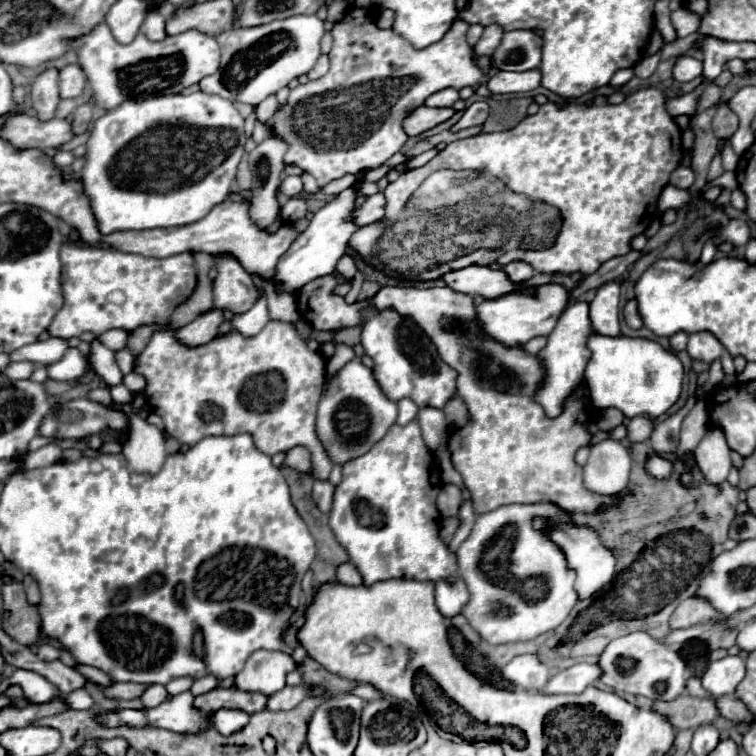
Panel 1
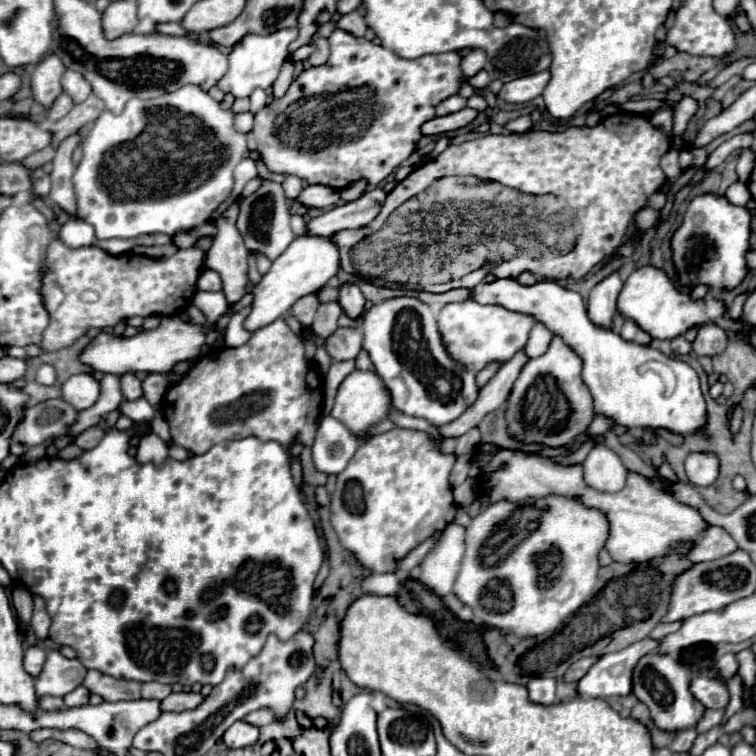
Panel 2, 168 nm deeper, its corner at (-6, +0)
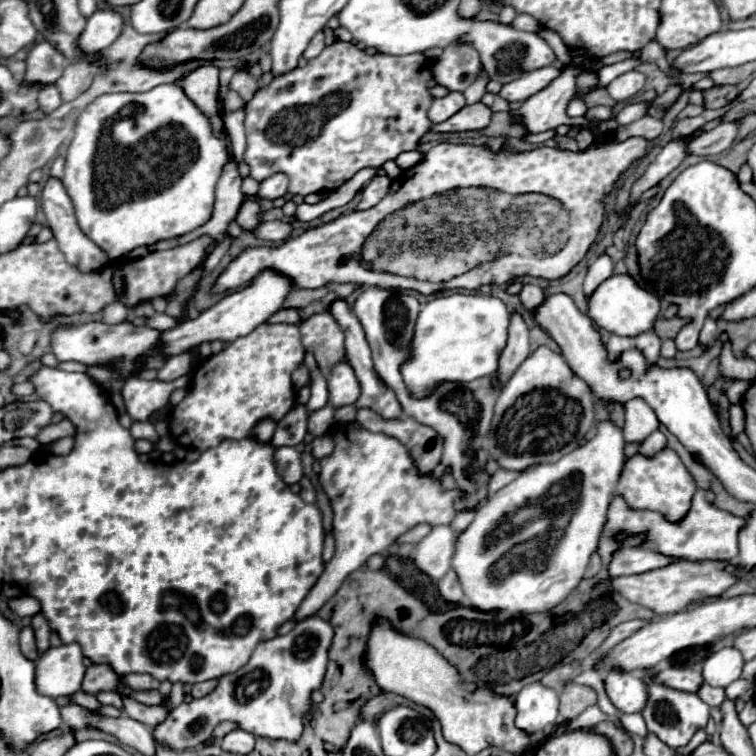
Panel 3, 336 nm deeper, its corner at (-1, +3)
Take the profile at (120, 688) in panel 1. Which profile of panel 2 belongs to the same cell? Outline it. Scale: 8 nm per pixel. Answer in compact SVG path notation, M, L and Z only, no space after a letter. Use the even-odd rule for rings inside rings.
M88 670L82 686L86 686L92 694L102 696L106 702L118 702L118 700L138 700L142 684L134 680L118 680L98 670Z

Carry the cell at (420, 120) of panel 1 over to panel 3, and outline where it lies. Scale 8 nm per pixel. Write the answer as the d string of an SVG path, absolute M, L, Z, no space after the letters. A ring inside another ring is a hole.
M483 103L475 105L465 105L461 111L457 111L451 119L433 125L433 131L449 133L449 131L481 131L489 125L493 111L485 107Z

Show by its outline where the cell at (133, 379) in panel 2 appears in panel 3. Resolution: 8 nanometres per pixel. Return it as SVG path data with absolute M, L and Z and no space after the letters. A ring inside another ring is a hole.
M141 377L127 379L121 395L129 417L133 421L149 421L153 413L161 411L169 403L169 395L175 387L177 383L145 381Z

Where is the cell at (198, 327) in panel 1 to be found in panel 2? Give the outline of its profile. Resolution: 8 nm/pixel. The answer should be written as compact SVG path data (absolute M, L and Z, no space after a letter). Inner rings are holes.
M164 316L160 326L156 330L138 332L132 338L124 336L108 336L100 332L90 346L82 352L80 360L84 364L90 364L94 370L104 374L116 374L122 376L126 372L160 372L166 374L176 362L182 360L196 360L202 352L202 346L206 342L206 330L202 324L190 324L184 322L180 316Z

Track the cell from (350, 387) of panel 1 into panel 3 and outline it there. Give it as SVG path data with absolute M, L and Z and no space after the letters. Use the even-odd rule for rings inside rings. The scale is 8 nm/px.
M341 361L327 373L327 389L329 389L329 403L337 409L343 405L353 405L359 399L361 387L349 363Z

